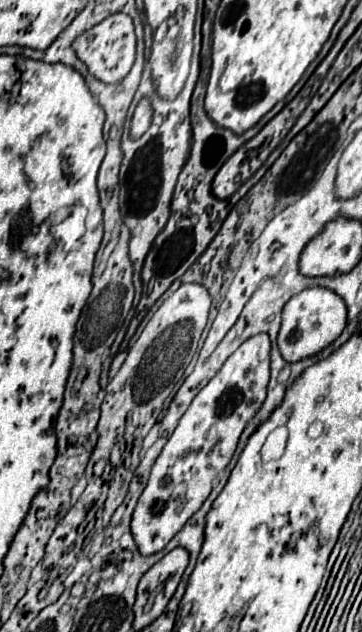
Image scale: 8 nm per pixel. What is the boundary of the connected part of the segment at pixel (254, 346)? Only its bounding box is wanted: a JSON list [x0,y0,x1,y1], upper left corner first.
[132,332,270,556]

